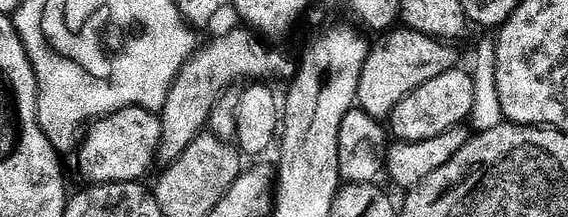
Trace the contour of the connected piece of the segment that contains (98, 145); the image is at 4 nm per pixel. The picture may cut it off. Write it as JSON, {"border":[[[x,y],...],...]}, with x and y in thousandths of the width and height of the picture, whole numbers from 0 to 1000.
{"border":[[[238,493],[208,502],[202,521],[192,521],[187,539],[164,553],[153,581],[153,594],[155,618],[150,622],[148,654],[141,668],[141,797],[155,829],[150,839],[162,853],[192,853],[202,834],[245,839],[246,811],[261,774],[269,774],[275,700],[282,673],[282,548],[269,507]]]}

